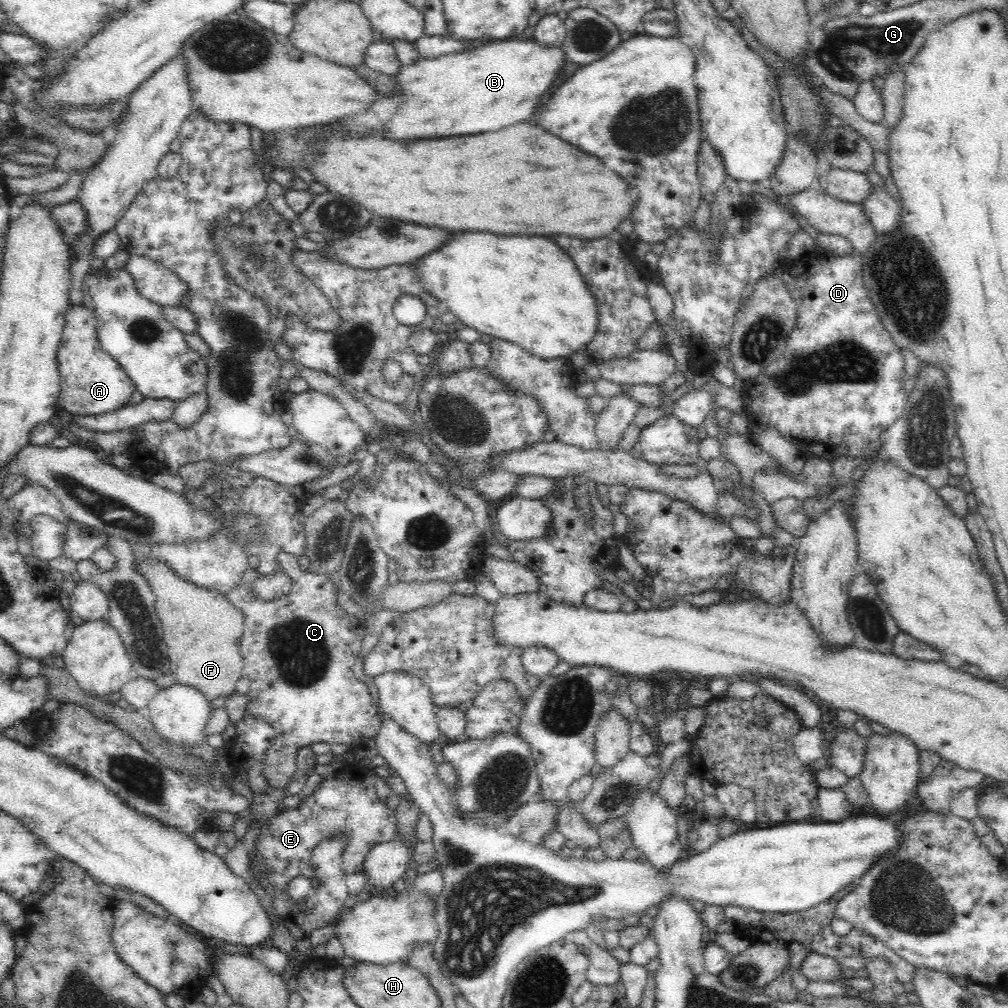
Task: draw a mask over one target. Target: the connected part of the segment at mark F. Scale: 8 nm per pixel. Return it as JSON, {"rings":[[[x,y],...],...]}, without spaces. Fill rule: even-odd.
{"rings":[[[146,558],[136,564],[138,574],[144,577],[156,597],[156,613],[162,621],[164,642],[168,647],[171,660],[171,674],[176,683],[188,685],[199,690],[209,701],[231,694],[235,690],[236,681],[243,674],[243,656],[239,651],[239,638],[243,633],[243,612],[236,608],[228,596],[215,591],[200,588],[185,578],[180,578],[174,571],[159,560]]]}

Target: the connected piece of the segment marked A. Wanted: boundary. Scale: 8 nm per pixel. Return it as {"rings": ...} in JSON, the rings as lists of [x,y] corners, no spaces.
{"rings":[[[71,305],[65,314],[65,325],[61,334],[61,343],[57,352],[57,368],[61,379],[61,391],[57,404],[73,415],[101,415],[128,405],[132,392],[136,390],[133,381],[119,366],[118,362],[102,350],[97,335],[97,320],[92,310],[84,305]]]}

